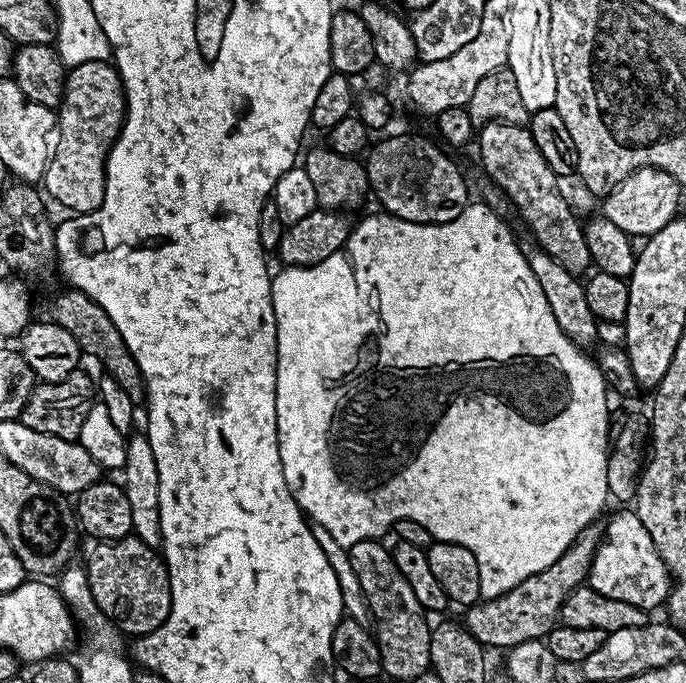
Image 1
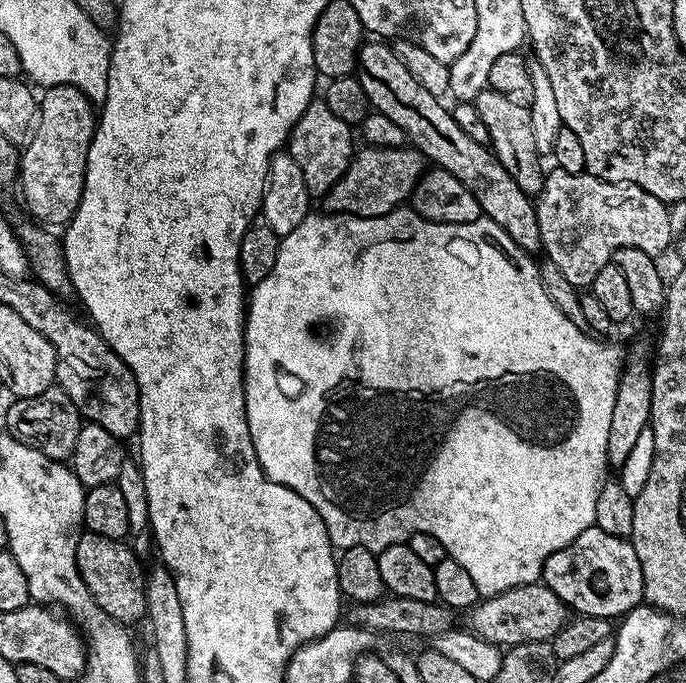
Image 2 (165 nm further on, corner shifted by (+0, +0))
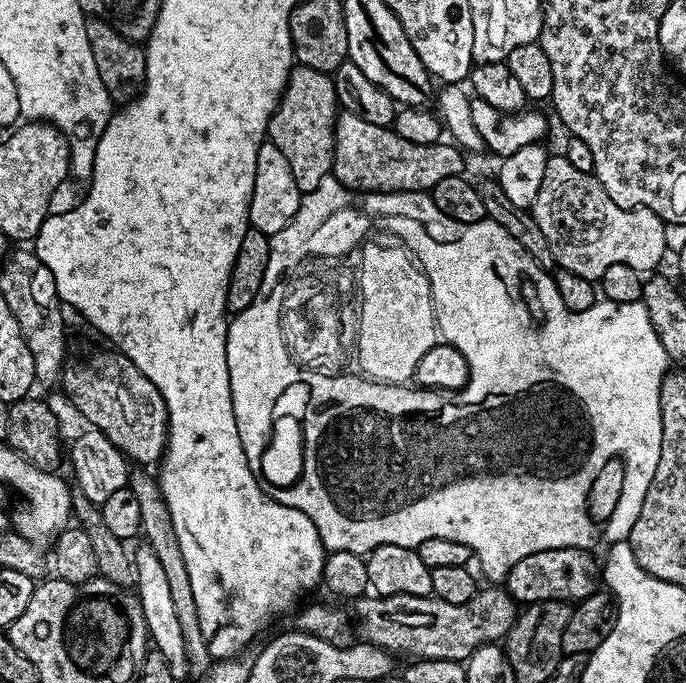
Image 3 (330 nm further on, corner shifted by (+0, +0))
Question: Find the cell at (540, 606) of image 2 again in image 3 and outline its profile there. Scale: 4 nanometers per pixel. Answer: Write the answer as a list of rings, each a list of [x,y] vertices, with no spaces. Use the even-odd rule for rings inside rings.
[[[481,587],[470,598],[470,602],[442,602],[434,595],[430,596],[377,596],[365,594],[355,601],[354,620],[358,625],[358,636],[363,643],[384,648],[393,654],[419,658],[421,660],[459,660],[467,661],[476,648],[484,644],[503,641],[514,626],[518,615],[518,605],[512,595],[503,587]]]

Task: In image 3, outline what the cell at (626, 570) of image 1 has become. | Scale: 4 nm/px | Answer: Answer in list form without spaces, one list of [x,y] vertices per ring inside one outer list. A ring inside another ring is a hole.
[[[582,548],[538,550],[538,554],[529,554],[513,566],[506,581],[506,591],[520,606],[543,600],[582,601],[598,590],[598,560],[592,555],[591,551]]]

